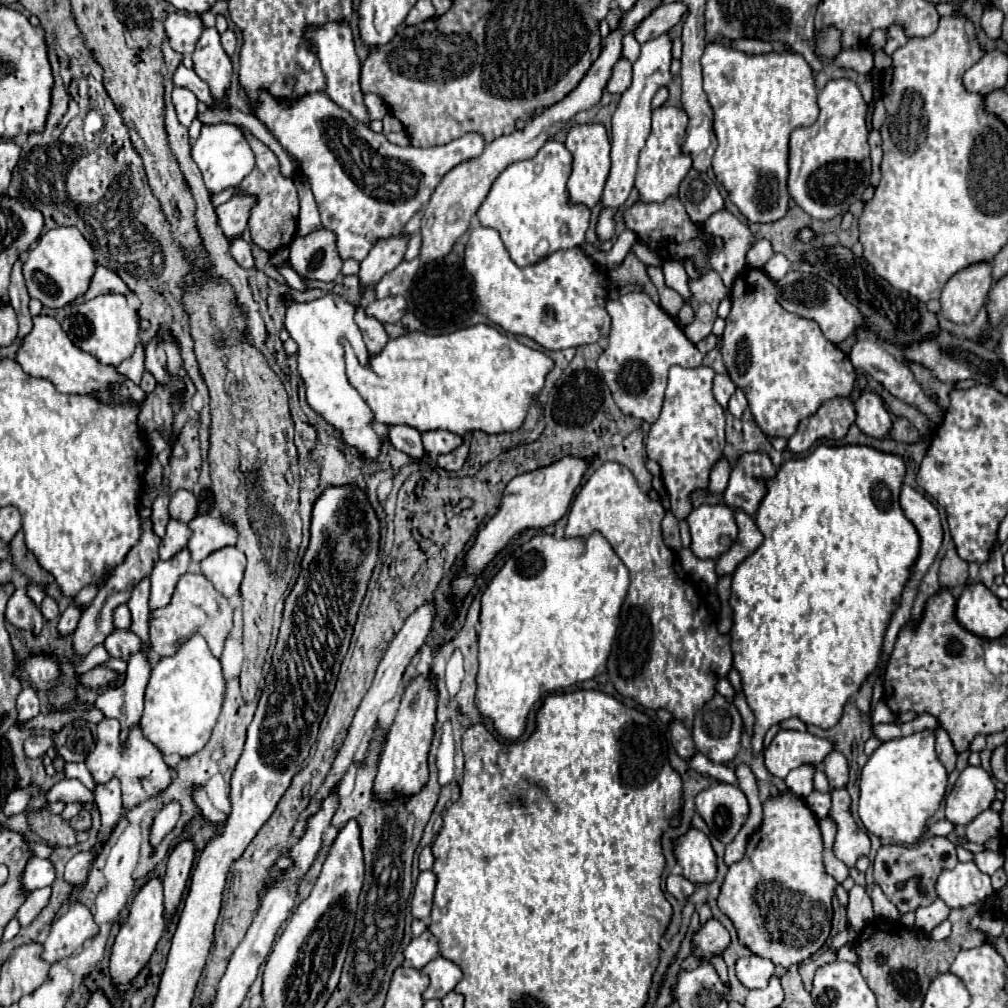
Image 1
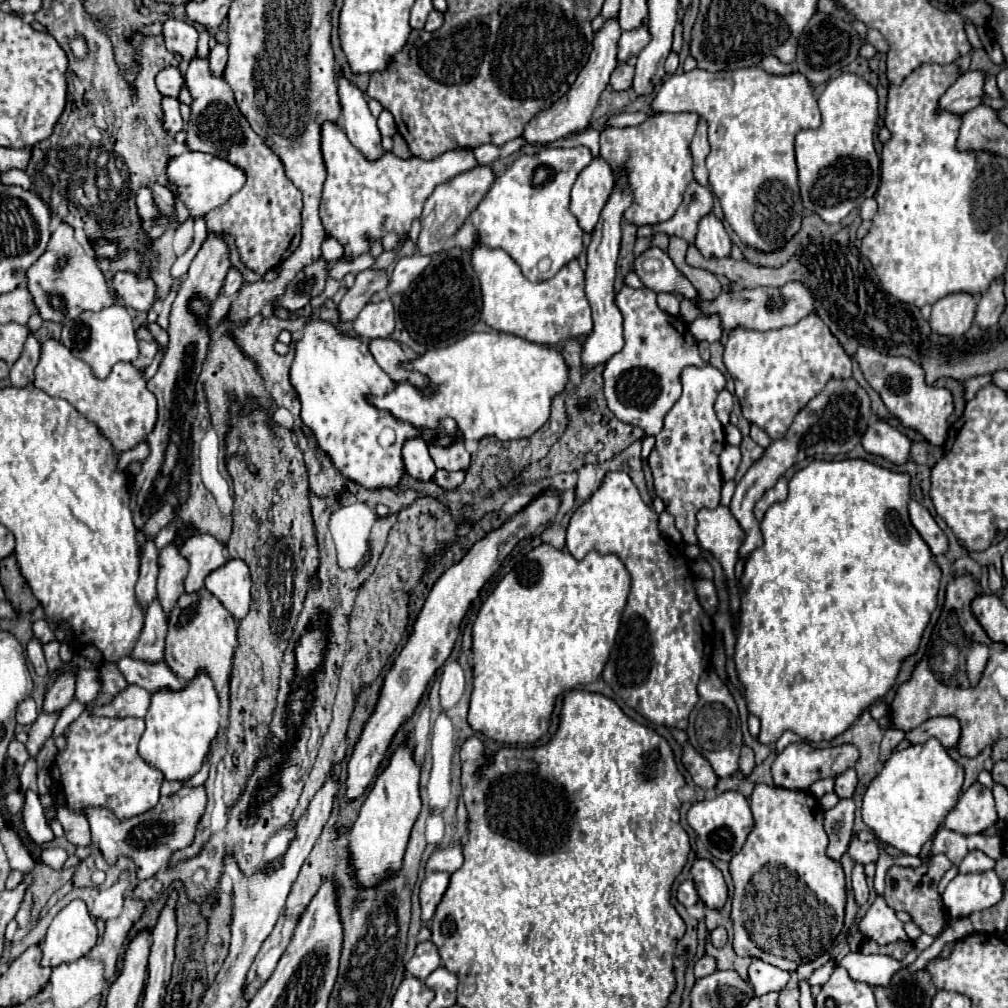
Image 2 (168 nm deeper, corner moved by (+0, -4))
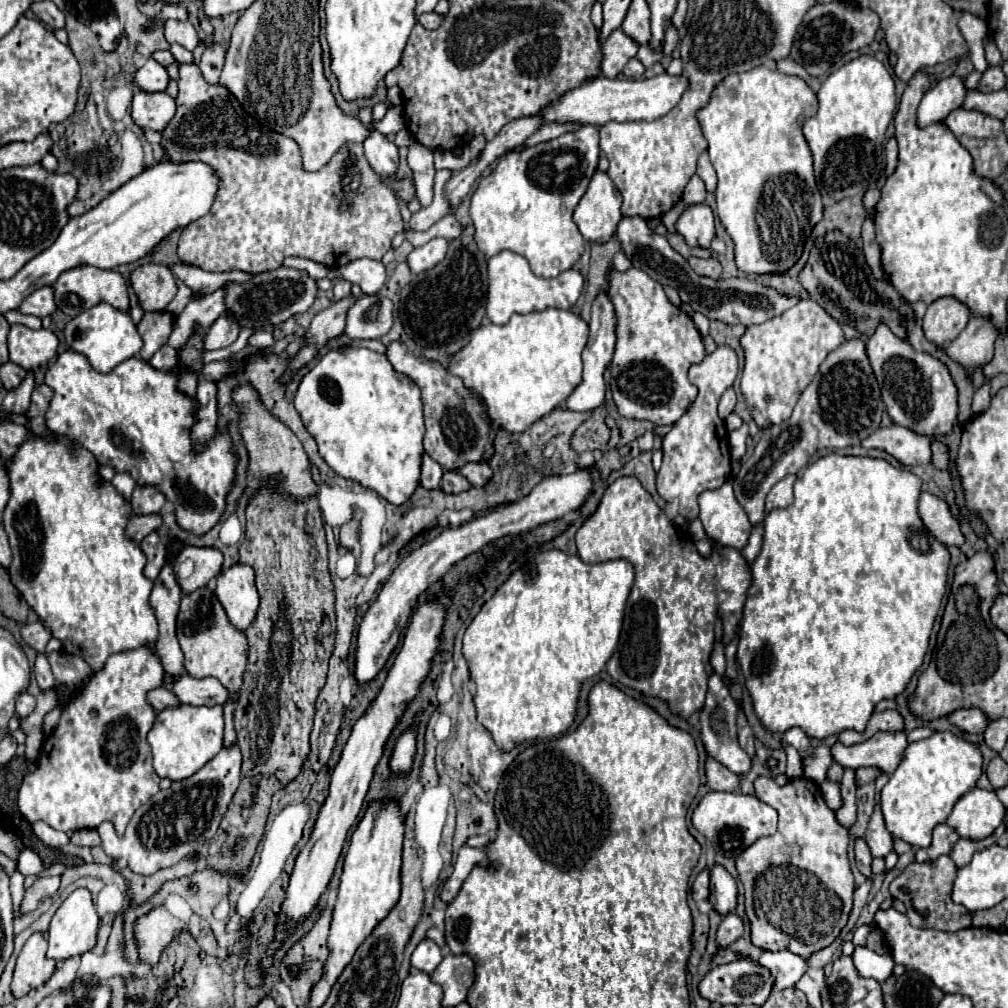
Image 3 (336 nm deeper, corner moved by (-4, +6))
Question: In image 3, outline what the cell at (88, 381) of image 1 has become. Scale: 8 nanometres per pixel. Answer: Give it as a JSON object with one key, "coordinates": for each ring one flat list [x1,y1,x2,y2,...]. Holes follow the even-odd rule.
{"coordinates":[[65,350,47,368,45,384,55,390,45,416,49,430,79,442,83,448,95,454,99,464,111,464,117,472,129,472,137,484,155,484,167,496,167,500,175,504,175,514,181,528,191,530,193,534,205,534,219,522,225,512,225,494,235,476,237,460,231,454,231,438,227,432,215,434,205,444,201,454,191,454,189,428,195,422,197,402,177,392,177,378,173,378,173,374,155,370,149,362,135,356,115,366,109,374,101,374,91,368,83,354]]}

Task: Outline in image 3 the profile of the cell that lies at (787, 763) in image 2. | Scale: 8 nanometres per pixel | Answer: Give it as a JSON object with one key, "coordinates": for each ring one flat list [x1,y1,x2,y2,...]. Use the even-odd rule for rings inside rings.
{"coordinates":[[877,732,873,738,853,746,835,742,831,746,831,756,843,768,855,770,861,766,875,766,891,774,899,764,905,746,907,746,905,732]]}

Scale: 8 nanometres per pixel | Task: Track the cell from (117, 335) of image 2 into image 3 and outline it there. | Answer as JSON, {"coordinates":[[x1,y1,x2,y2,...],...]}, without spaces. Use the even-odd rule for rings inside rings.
{"coordinates":[[99,302,97,306,77,314,65,326,65,340,67,340,71,350,75,350,79,354,85,354,89,358,91,366,97,372,103,372,103,374,111,372,123,360,127,360,131,356,137,356,141,346,143,346,143,340,141,340,141,336,137,332,137,326,133,324,129,312,113,308,107,302]]}

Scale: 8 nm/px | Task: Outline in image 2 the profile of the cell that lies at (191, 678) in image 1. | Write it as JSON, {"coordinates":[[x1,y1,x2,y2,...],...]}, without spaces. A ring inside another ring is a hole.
{"coordinates":[[197,674,183,690,171,692,161,690,151,694,151,706,145,716,145,732,139,740,141,758,167,780,189,780,195,776,205,758,209,756,211,744,219,730,219,698,213,690,213,682,207,674]]}

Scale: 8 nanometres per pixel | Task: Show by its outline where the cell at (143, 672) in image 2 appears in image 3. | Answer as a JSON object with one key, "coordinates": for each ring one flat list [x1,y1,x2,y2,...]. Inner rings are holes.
{"coordinates":[[185,672,181,680,173,680,173,676,163,674,163,686,169,688,177,696,179,702,183,704,193,704,193,706,215,706,223,704,229,696,229,692,221,686,219,680,213,678,193,678]]}

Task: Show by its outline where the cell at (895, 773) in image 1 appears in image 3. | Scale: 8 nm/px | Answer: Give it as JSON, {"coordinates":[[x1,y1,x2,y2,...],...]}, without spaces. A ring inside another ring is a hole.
{"coordinates":[[935,732,925,740,911,742,903,752,901,764,881,790,881,812,887,830,915,848,929,846,933,828,945,822,955,802,975,786,981,766,983,756,977,746,951,732]]}

